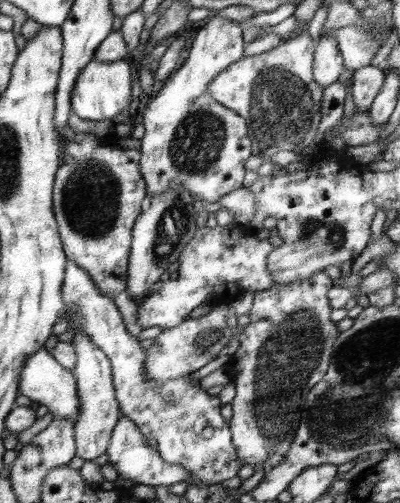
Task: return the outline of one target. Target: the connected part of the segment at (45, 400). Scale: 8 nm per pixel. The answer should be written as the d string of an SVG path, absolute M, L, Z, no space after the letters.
M41 348L25 360L25 370L21 374L20 395L30 398L34 406L46 405L53 413L54 419L70 419L74 424L80 419L81 405L79 386L74 370L70 371L50 354Z

